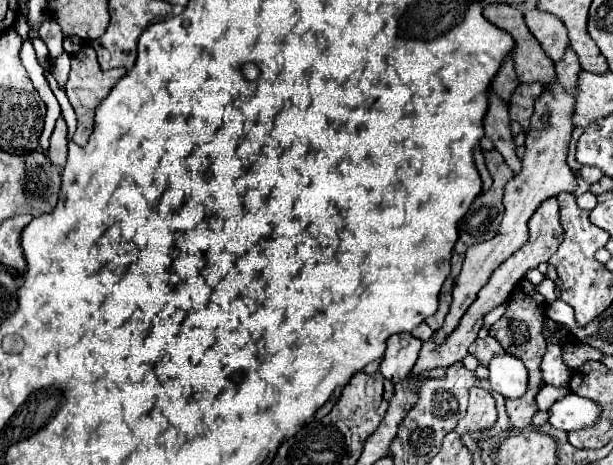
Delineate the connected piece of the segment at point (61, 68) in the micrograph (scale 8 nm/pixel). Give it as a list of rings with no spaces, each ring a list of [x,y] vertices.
[[[61,53],[57,59],[55,59],[55,79],[59,81],[59,87],[65,85],[69,77],[69,53]]]

